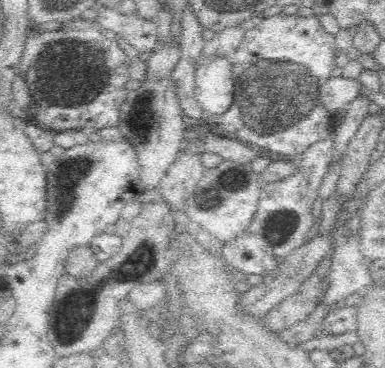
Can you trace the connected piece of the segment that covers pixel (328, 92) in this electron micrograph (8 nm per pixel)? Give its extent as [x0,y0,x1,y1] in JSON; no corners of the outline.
[319,76,361,115]

